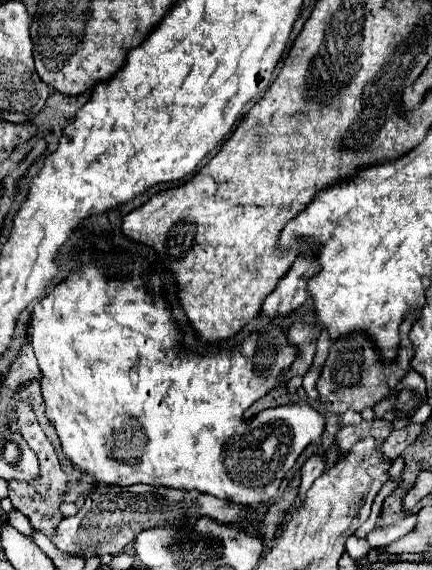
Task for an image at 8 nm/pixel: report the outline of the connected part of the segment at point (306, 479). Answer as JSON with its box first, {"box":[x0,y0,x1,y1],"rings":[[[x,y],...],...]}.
{"box":[298,455,326,503],"rings":[[[312,455],[300,469],[300,489],[298,489],[298,497],[300,497],[300,503],[304,503],[304,493],[308,491],[308,487],[312,487],[314,479],[318,479],[322,473],[324,473],[324,467],[326,467],[326,461],[324,461],[324,455]]]}

